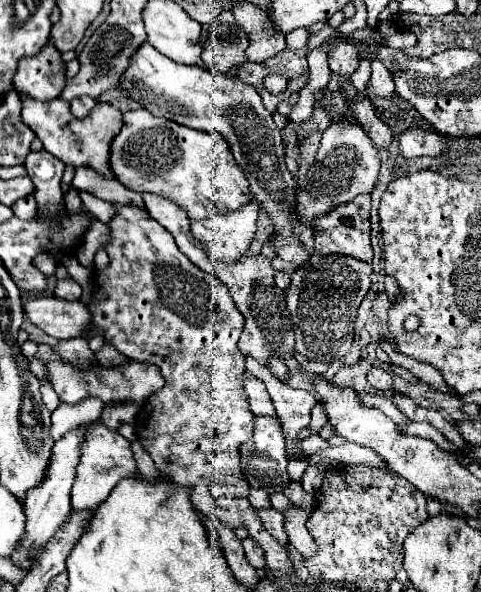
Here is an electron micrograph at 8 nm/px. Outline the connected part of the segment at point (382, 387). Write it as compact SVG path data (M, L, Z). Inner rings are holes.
M372 367L368 373L366 373L366 381L376 389L376 391L392 391L394 385L392 385L392 375L380 367Z

